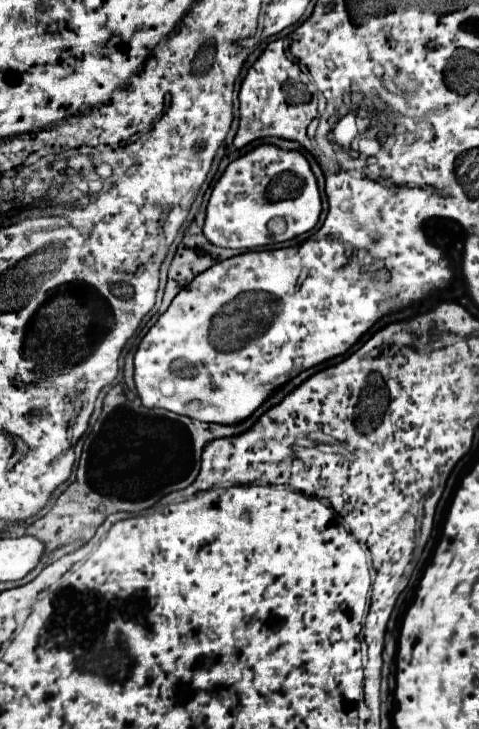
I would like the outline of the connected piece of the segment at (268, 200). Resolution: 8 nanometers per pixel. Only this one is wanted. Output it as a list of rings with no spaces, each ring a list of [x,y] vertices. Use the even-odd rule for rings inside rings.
[[[263,144],[243,154],[239,160],[233,160],[217,180],[207,204],[203,234],[219,248],[251,250],[309,232],[317,224],[319,214],[321,196],[305,156],[301,152],[287,152]],[[277,216],[287,222],[287,230],[281,236],[267,230],[267,222]]]

